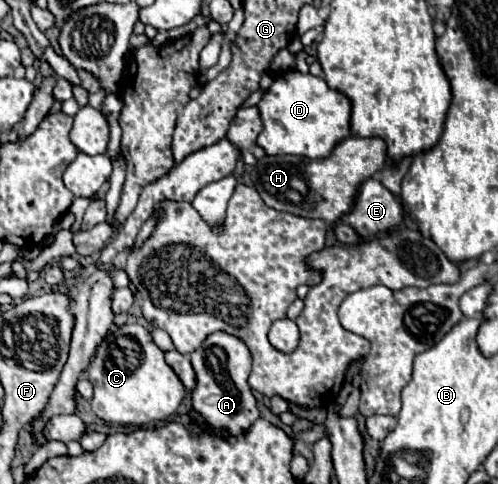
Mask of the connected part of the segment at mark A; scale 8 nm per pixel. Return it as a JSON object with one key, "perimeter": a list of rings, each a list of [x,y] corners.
{"perimeter":[[[217,331],[211,333],[201,343],[201,347],[191,353],[191,363],[197,373],[197,387],[191,395],[195,411],[199,411],[215,429],[227,429],[231,435],[245,433],[253,425],[253,421],[259,419],[255,397],[251,393],[251,387],[247,385],[247,377],[251,371],[249,347],[239,337]]]}

